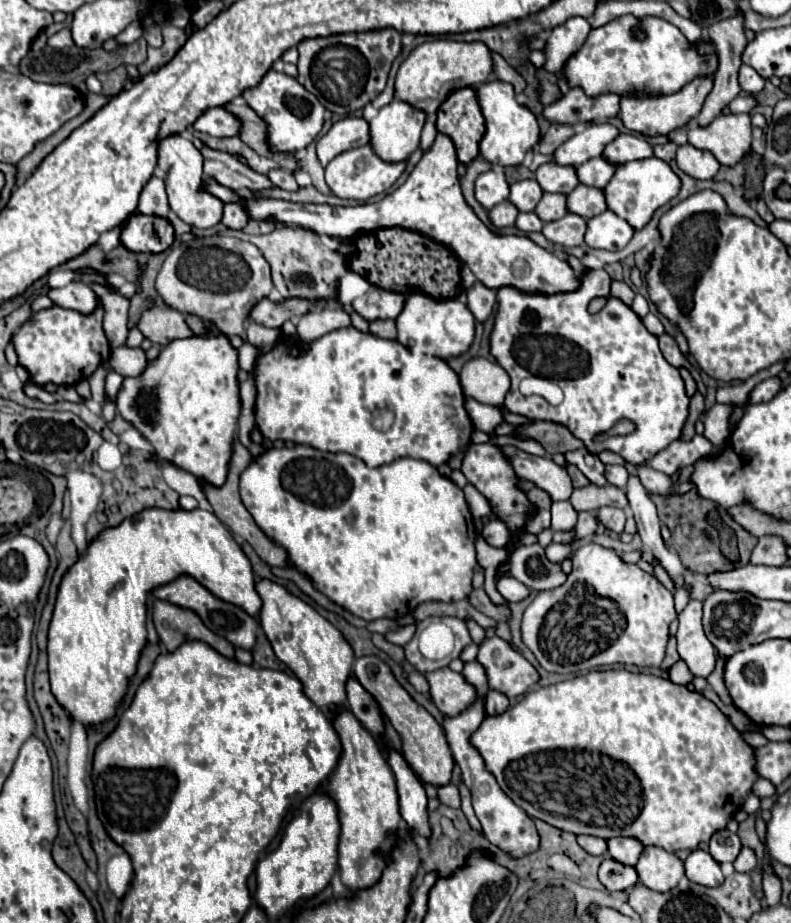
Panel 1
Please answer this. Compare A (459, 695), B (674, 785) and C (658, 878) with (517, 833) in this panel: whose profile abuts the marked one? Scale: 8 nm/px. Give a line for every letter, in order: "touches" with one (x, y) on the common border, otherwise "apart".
A: touches (470, 703)
B: touches (493, 774)
C: apart

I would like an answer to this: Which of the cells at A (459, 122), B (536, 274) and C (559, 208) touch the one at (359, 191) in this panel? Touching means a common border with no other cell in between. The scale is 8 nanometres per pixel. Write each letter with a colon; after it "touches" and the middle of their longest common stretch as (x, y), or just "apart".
A: apart
B: touches (367, 201)
C: apart

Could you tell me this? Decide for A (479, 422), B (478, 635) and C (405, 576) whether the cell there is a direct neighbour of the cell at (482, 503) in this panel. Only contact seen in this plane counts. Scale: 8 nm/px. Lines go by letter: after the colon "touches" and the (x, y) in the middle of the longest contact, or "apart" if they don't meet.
A: apart
B: apart
C: touches (467, 504)

